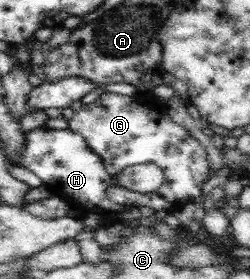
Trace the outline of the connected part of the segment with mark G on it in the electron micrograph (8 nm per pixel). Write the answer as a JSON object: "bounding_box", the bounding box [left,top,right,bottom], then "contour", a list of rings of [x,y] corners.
{"bounding_box":[68,90,207,215],"contour":[[[151,90],[132,96],[106,92],[94,103],[83,104],[68,121],[69,130],[81,135],[93,154],[101,158],[108,175],[115,177],[125,167],[139,163],[153,163],[164,174],[164,181],[153,193],[141,194],[123,187],[107,188],[106,197],[123,207],[145,207],[162,215],[175,213],[201,195],[201,186],[207,182],[206,153],[199,143],[167,114],[166,101],[157,100]]]}

